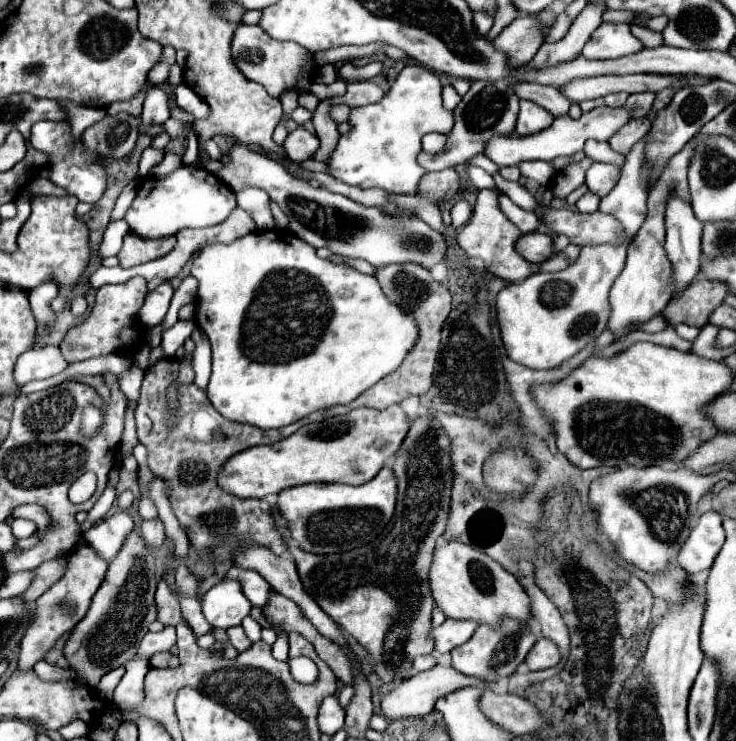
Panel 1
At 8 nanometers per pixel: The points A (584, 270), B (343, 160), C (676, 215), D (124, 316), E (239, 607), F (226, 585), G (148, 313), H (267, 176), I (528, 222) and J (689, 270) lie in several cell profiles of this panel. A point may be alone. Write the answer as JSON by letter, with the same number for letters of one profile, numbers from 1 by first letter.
{"A":1,"B":2,"C":3,"D":4,"E":5,"F":5,"G":6,"H":7,"I":8,"J":3}

